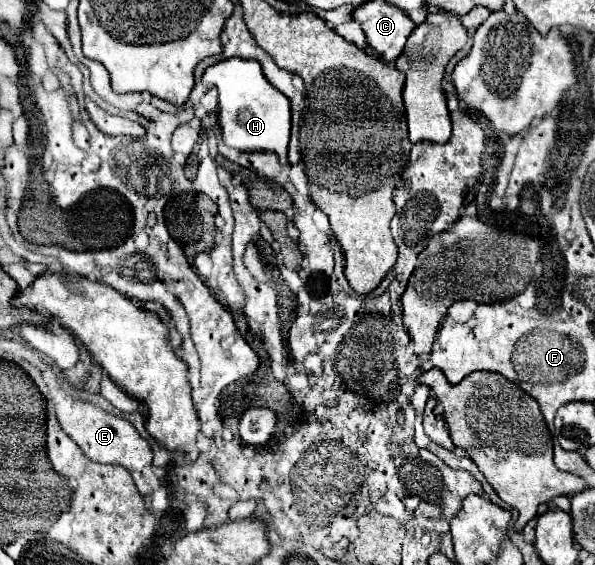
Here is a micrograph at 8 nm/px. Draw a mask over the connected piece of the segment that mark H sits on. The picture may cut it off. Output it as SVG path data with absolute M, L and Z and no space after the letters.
M229 58L223 60L211 68L205 70L203 82L211 82L219 90L219 124L223 142L237 150L273 150L279 154L281 164L287 164L287 144L289 144L289 132L291 132L291 104L287 96L277 92L271 84L267 84L261 66L255 60L243 60L243 58Z

